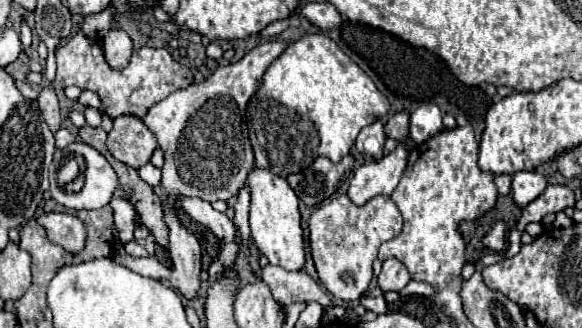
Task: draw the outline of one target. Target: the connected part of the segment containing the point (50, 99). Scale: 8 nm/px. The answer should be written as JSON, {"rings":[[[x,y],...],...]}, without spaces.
{"rings":[[[51,86],[43,88],[37,102],[39,102],[39,108],[43,112],[43,118],[45,118],[47,126],[49,126],[49,130],[55,134],[61,128],[61,112],[59,112],[55,90]]]}

